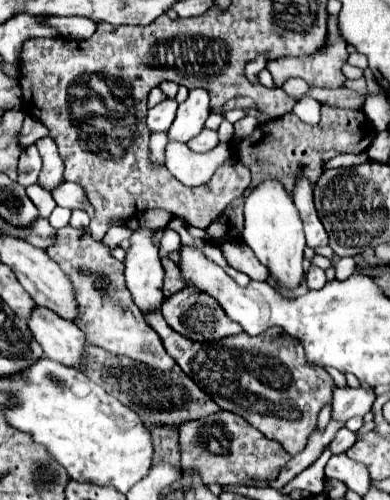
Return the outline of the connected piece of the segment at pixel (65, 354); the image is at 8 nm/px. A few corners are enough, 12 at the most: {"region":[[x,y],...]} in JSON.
{"region":[[36,305],[28,329],[48,359],[80,367],[86,339]]}

